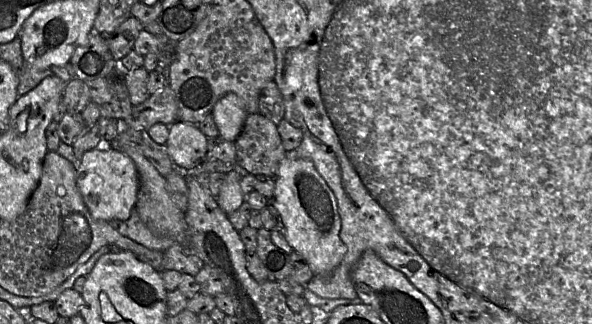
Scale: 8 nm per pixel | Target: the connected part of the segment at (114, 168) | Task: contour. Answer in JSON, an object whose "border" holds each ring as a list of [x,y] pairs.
{"border":[[[97,146],[86,151],[76,169],[76,182],[91,216],[97,220],[124,221],[135,208],[139,175],[134,161],[110,146]]]}

